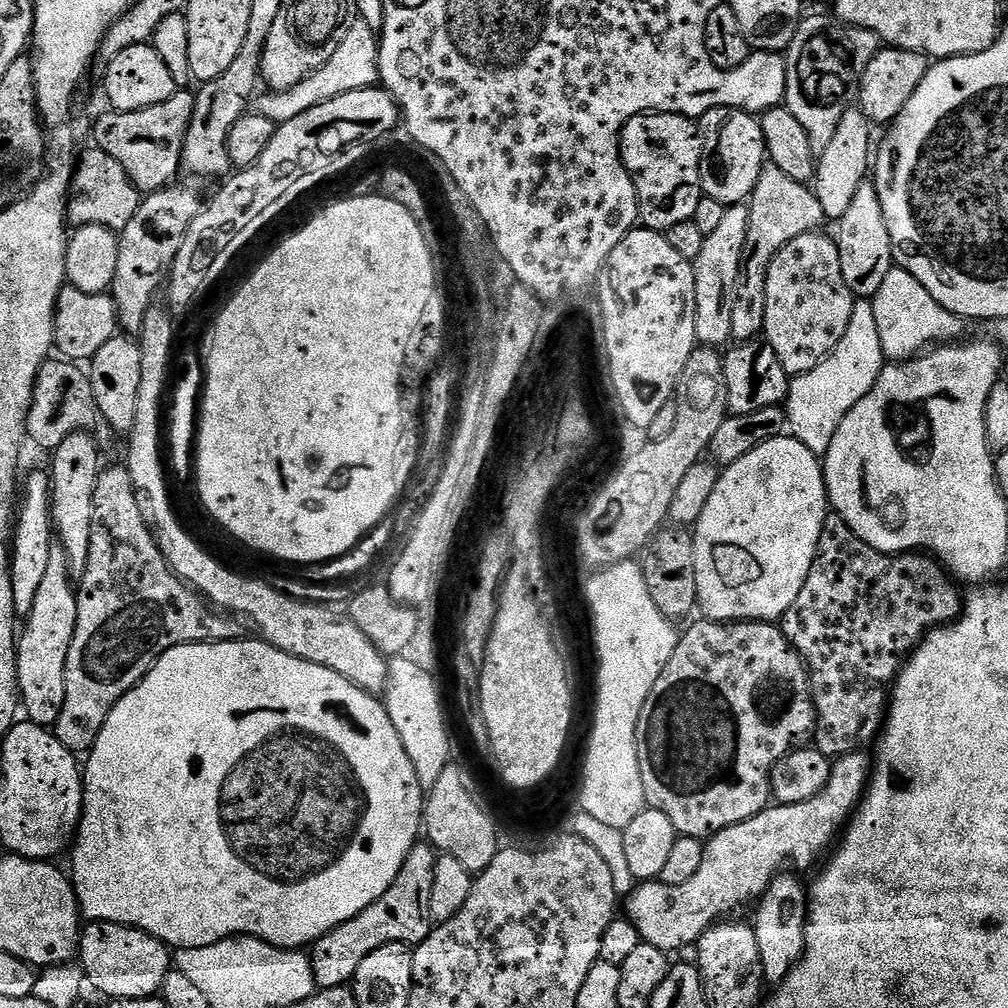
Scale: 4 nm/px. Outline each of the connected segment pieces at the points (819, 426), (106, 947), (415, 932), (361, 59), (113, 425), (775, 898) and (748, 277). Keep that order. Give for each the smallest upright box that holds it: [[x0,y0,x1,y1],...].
[[786,299,885,458],[78,920,174,1000],[310,842,437,989],[254,19,380,126],[87,334,142,434],[752,872,808,984],[730,162,825,341]]

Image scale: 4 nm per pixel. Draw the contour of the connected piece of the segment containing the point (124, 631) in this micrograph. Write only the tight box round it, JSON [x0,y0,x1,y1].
[54,467,245,754]

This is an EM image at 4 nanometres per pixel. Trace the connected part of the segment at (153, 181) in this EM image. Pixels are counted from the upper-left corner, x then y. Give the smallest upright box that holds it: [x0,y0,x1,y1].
[95,90,195,194]

